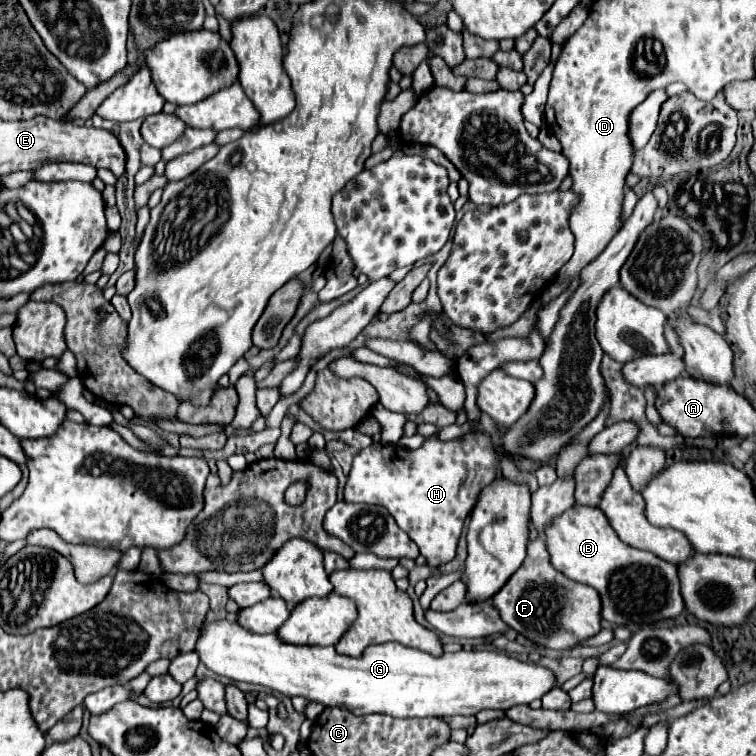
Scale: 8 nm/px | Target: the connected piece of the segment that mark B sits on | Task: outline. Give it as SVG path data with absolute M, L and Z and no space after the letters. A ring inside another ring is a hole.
M571 506L543 530L551 564L575 582L595 588L601 596L603 618L617 624L655 624L659 620L677 618L685 604L679 592L677 566L659 560L647 550L623 544L605 514L595 506Z

